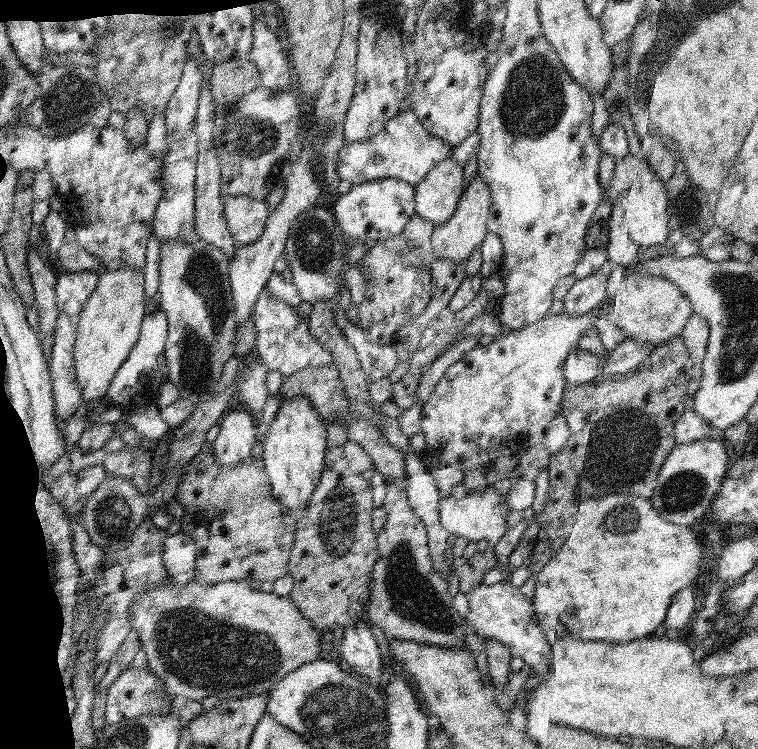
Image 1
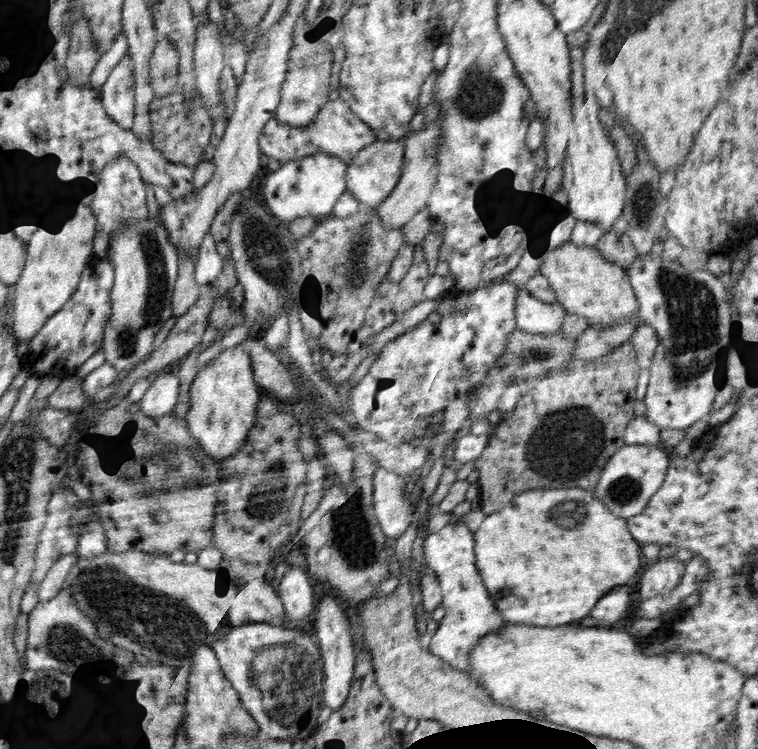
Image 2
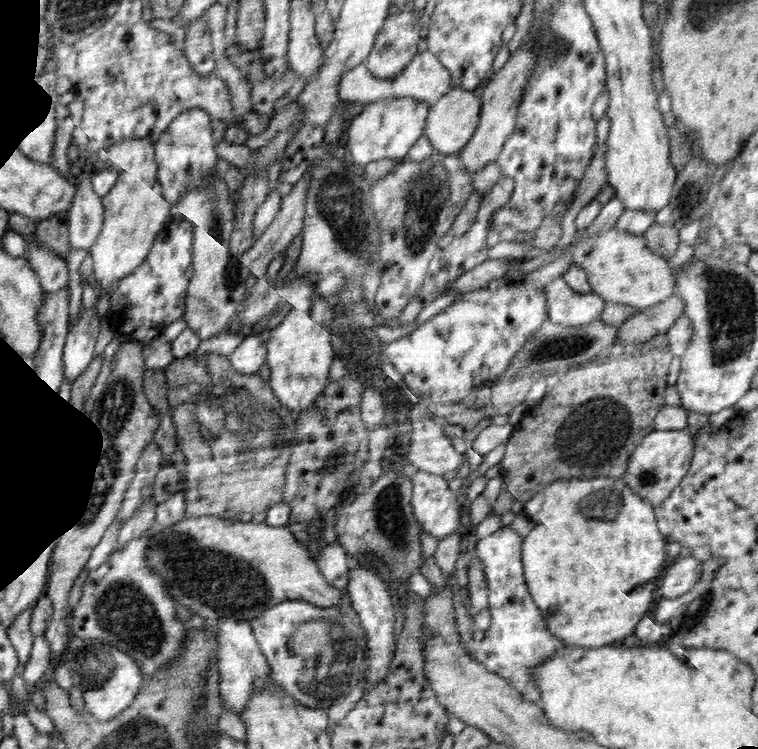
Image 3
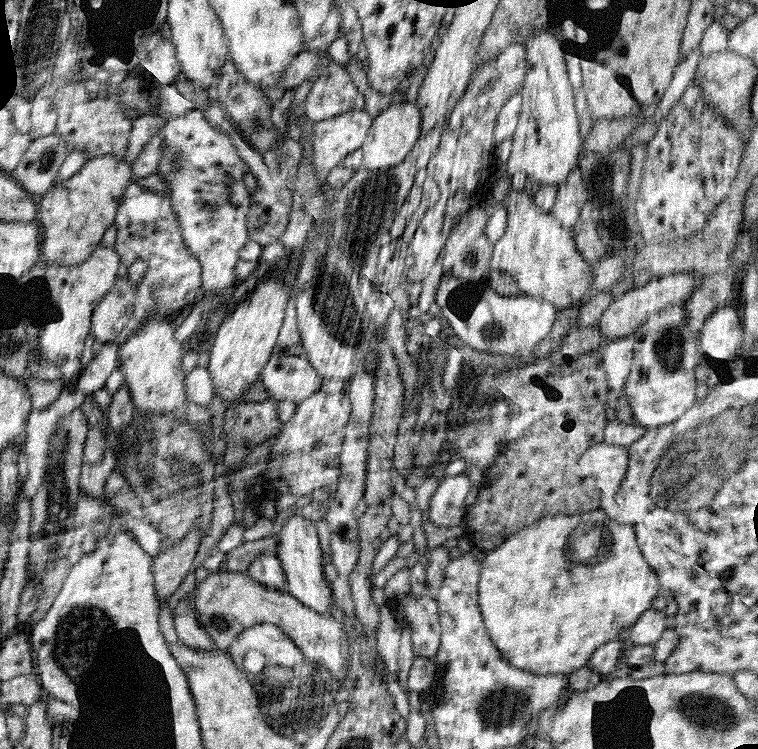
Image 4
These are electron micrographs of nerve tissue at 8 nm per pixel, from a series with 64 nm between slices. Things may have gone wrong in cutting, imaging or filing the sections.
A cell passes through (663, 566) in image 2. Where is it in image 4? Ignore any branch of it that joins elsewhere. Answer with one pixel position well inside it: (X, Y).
(647, 632)

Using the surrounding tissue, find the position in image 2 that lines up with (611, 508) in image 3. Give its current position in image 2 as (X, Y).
(585, 517)

